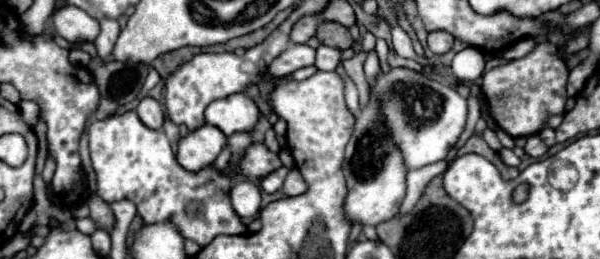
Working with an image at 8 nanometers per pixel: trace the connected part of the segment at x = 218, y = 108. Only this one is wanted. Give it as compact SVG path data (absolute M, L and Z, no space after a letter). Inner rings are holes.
M237 92L209 104L205 116L209 124L221 128L225 136L231 136L235 132L251 132L259 120L259 108L245 92Z

